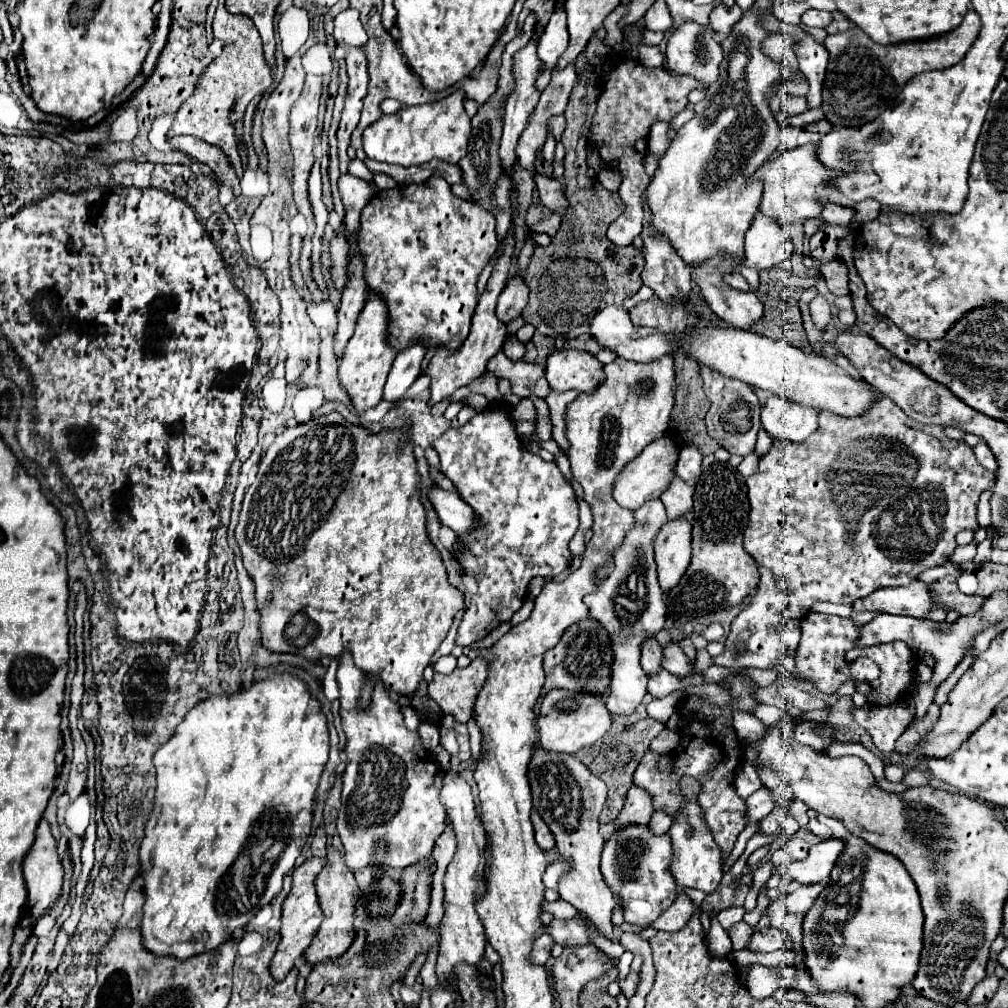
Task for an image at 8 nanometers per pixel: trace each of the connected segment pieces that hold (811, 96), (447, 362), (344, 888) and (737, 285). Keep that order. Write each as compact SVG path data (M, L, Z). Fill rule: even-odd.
M811 37L799 41L793 49L795 49L797 61L799 61L799 69L807 75L807 81L809 81L807 103L811 109L819 107L823 81L825 81L825 73L827 73L827 63L829 63L829 51L825 49L823 43L817 43Z
M511 225L509 227L509 235L505 235L505 247L501 247L501 255L493 263L493 273L489 277L489 283L487 283L485 291L483 291L483 295L479 297L479 305L477 305L475 315L473 315L473 325L471 325L469 337L455 351L447 349L445 345L439 347L437 353L435 353L435 357L429 363L427 371L425 371L431 377L431 405L435 405L437 401L443 401L447 397L451 397L459 387L469 385L473 379L481 377L485 373L485 363L501 349L501 345L505 341L505 335L507 335L507 327L501 321L497 321L495 305L497 305L497 297L503 291L503 287L507 283L507 277L509 277L513 249L515 249L515 229Z
M339 861L339 863L327 863L323 867L323 871L317 875L315 879L315 889L319 895L319 903L325 911L325 919L317 931L317 935L313 937L309 949L305 951L305 961L309 965L317 965L321 961L339 957L347 951L347 947L353 943L355 939L355 911L357 911L357 903L359 903L359 887L357 881L353 877L353 873L349 871L349 867Z
M731 273L731 275L725 277L725 281L733 289L743 289L743 291L749 291L751 289L751 285L747 285L747 279L743 279L741 273Z

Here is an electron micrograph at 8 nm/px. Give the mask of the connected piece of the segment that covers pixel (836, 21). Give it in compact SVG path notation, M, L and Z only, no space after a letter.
M833 11L833 21L829 23L825 31L831 35L831 33L841 33L845 29L849 29L849 19L841 11Z

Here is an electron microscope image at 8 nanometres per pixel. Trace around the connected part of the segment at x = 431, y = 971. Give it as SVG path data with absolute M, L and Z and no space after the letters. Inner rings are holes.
M431 949L427 956L426 963L423 965L419 976L421 975L422 984L427 988L434 988L437 984L436 981L436 963L438 957L438 949Z

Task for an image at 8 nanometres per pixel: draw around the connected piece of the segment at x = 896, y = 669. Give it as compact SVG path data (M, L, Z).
M881 643L877 647L855 647L847 653L849 661L855 661L857 657L871 657L879 669L881 677L871 685L877 693L877 699L881 703L891 703L897 699L903 699L907 693L907 683L911 681L909 671L915 669L915 659L905 643Z

